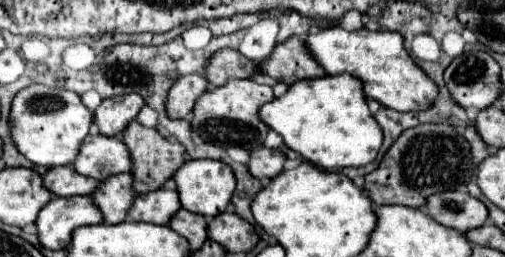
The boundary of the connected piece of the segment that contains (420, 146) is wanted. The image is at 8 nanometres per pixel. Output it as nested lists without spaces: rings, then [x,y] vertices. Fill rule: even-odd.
[[[420,124],[410,130],[404,130],[398,140],[388,148],[378,168],[364,176],[362,190],[372,198],[376,206],[380,204],[400,204],[410,208],[422,208],[426,204],[426,196],[444,192],[444,190],[460,190],[466,186],[470,176],[476,172],[476,166],[470,156],[468,142],[448,124]]]

